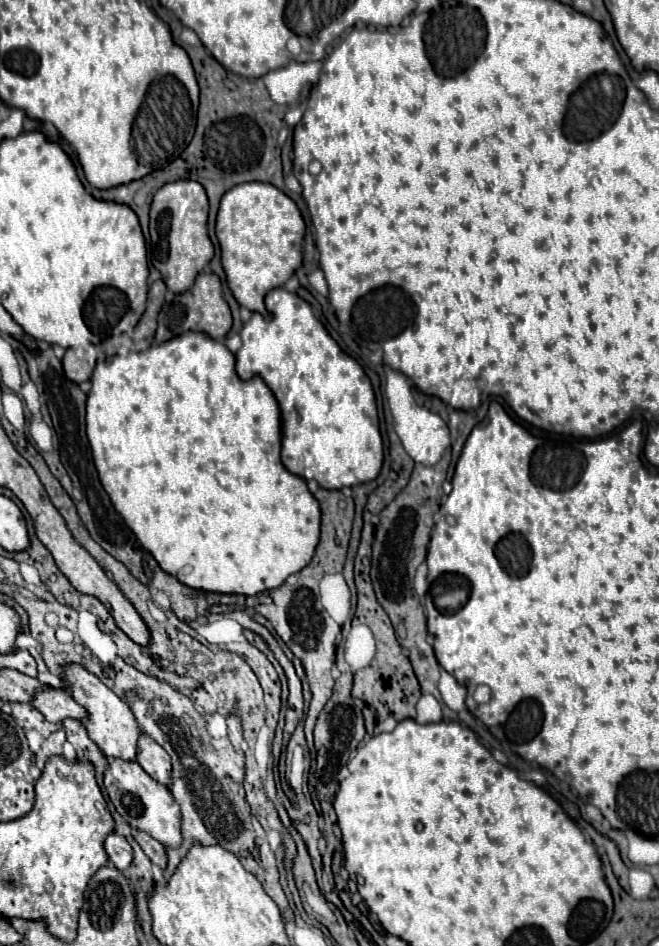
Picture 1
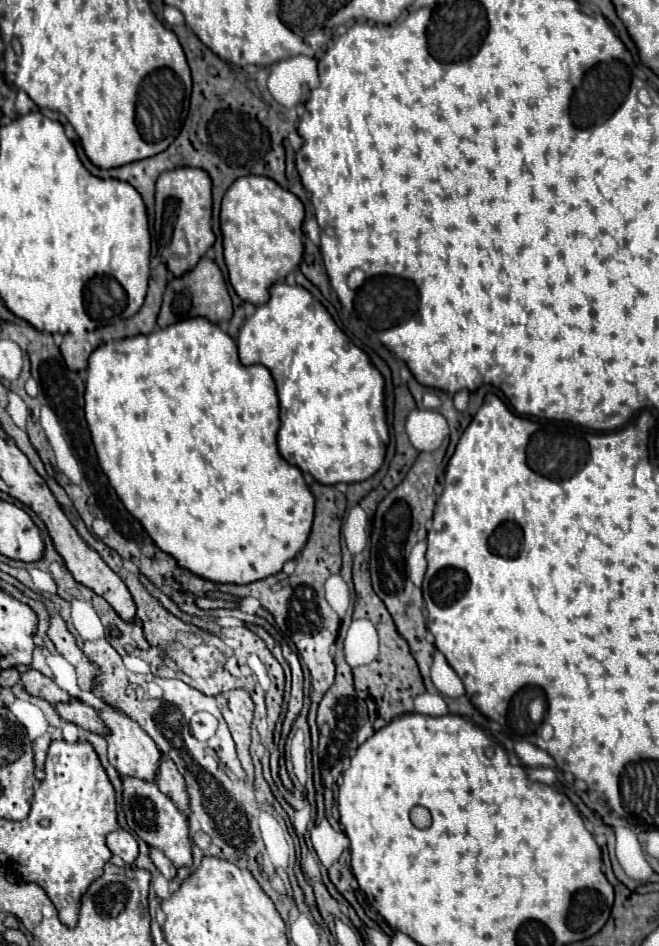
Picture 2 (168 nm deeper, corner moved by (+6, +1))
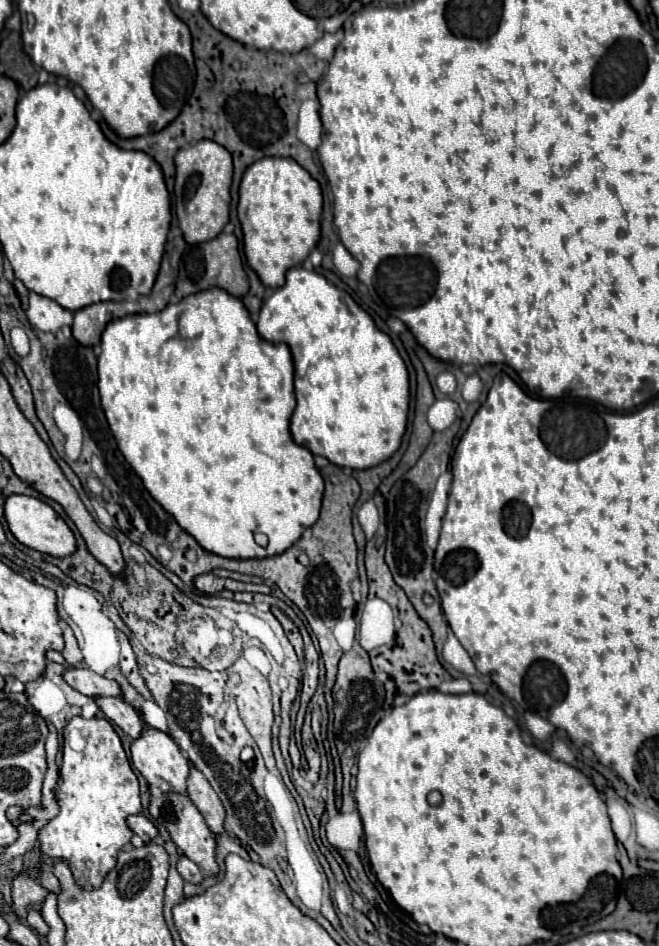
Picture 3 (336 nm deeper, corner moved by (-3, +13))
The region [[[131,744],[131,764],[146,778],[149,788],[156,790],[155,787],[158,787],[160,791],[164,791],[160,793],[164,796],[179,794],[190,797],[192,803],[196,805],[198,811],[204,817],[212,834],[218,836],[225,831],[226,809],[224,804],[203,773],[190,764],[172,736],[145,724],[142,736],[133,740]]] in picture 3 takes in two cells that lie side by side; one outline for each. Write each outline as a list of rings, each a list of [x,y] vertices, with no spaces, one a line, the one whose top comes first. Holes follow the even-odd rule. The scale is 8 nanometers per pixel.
[[[145,724],[142,736],[133,740],[131,744],[131,764],[146,778],[149,788],[156,790],[155,787],[158,787],[160,791],[164,791],[160,793],[164,796],[167,794],[187,796],[187,779],[190,776],[192,764],[172,736]]]
[[[193,765],[187,779],[187,796],[204,817],[212,834],[221,835],[225,831],[226,809],[208,779]]]

